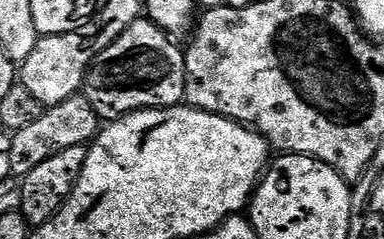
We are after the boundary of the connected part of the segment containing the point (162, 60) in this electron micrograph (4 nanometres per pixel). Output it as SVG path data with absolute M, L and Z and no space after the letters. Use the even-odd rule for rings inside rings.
M139 18L136 22L132 22L132 26L128 26L128 30L124 30L124 34L120 34L120 38L116 38L116 42L109 44L90 64L89 70L86 72L86 79L82 81L80 89L81 95L88 98L88 102L92 102L92 110L96 110L96 114L103 121L109 122L117 120L120 116L127 116L129 112L137 112L144 108L176 108L179 107L186 99L186 53L180 47L177 48L175 41L171 39L167 33L149 20L149 18Z

